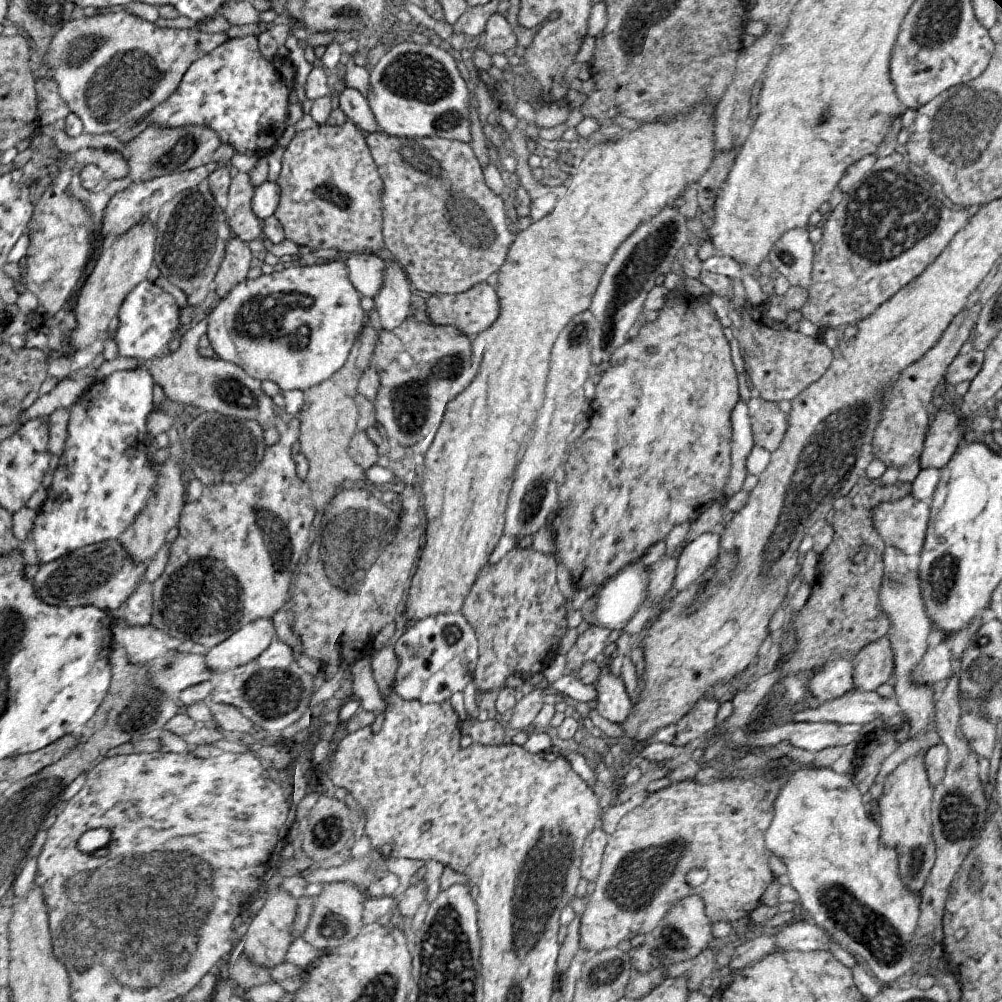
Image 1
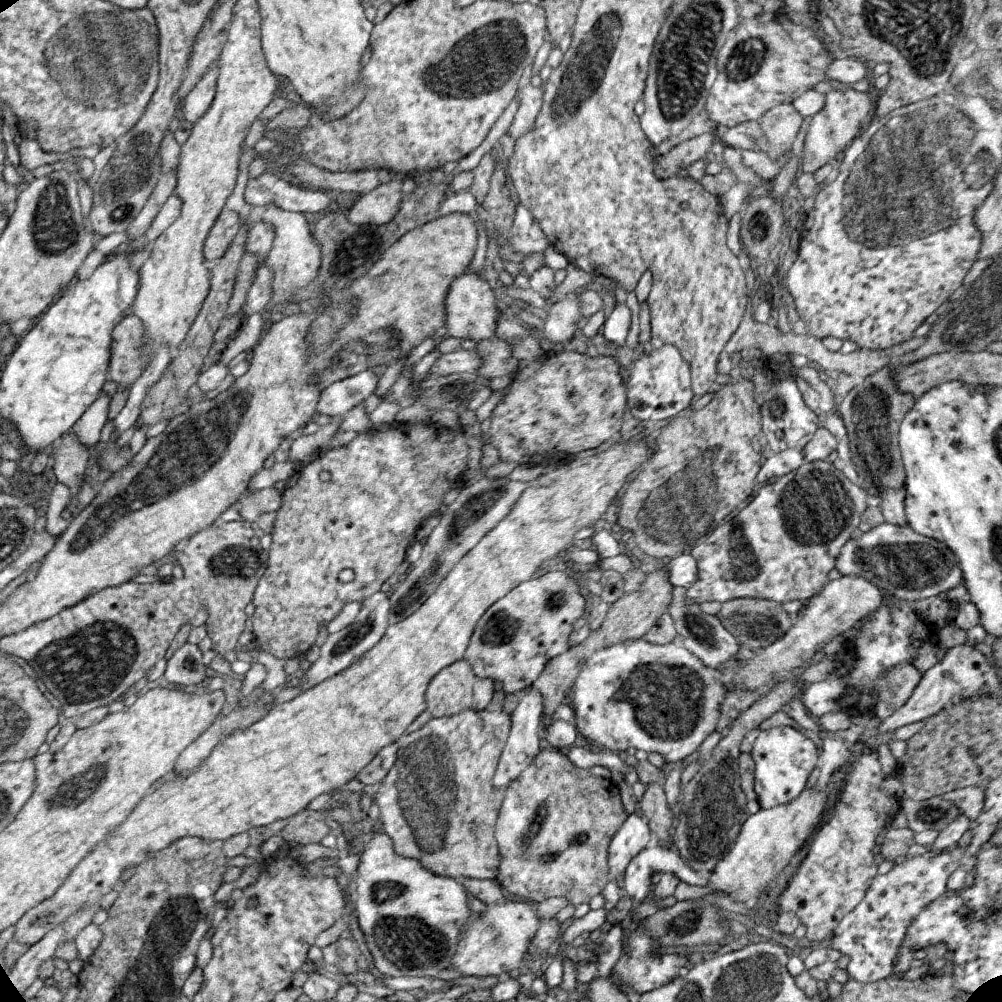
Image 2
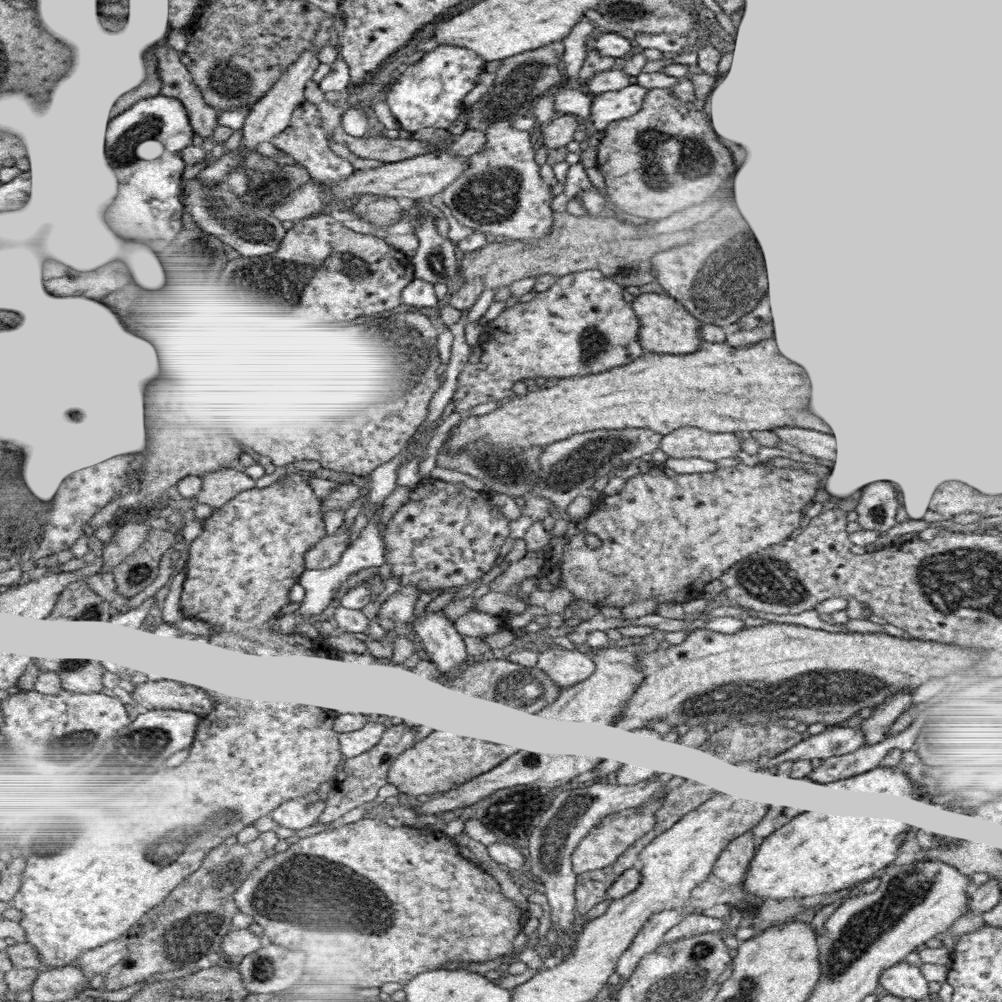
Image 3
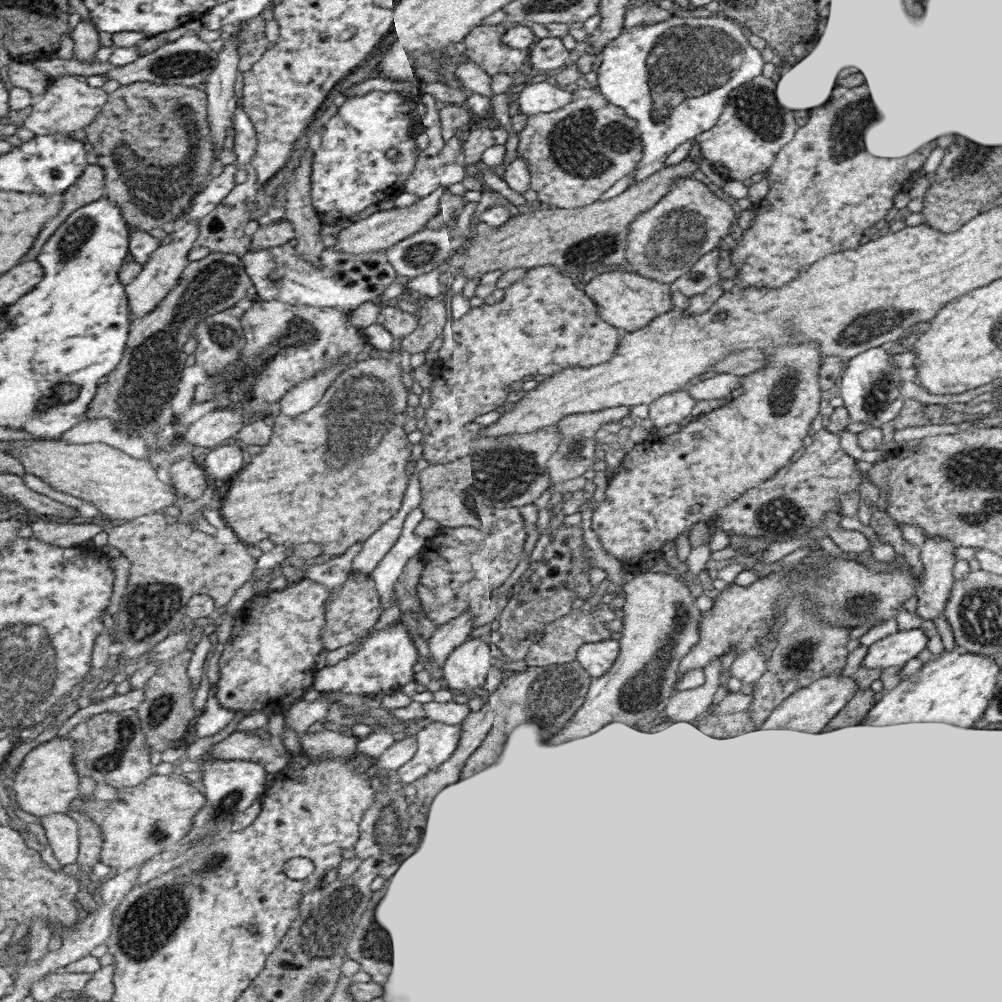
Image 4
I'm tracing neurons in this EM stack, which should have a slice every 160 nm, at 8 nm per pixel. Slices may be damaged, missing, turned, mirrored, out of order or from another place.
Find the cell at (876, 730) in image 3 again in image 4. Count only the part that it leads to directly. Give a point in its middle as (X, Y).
(937, 555)

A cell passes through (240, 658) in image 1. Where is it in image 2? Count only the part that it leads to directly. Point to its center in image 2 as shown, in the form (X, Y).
(782, 463)

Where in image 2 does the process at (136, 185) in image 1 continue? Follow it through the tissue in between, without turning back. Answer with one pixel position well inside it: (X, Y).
(638, 882)

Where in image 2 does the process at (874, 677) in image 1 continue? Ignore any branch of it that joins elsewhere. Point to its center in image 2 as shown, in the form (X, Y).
(225, 230)

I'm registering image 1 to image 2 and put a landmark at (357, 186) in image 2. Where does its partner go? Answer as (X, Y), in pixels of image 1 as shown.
(752, 736)

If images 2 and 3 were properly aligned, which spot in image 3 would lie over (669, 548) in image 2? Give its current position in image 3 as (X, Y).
(413, 331)

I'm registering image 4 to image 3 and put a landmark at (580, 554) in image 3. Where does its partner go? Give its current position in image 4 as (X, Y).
(588, 541)

